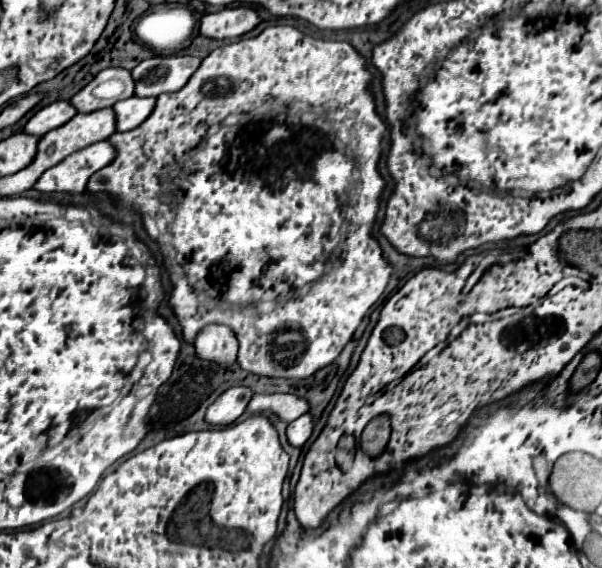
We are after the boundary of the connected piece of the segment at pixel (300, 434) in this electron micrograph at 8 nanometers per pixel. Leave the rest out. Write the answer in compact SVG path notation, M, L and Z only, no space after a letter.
M304 413L304 415L298 417L296 421L292 421L292 423L288 425L288 429L286 429L286 435L288 435L290 445L302 447L302 445L310 439L312 429L314 429L314 425L312 425L312 415L310 415L310 413Z

